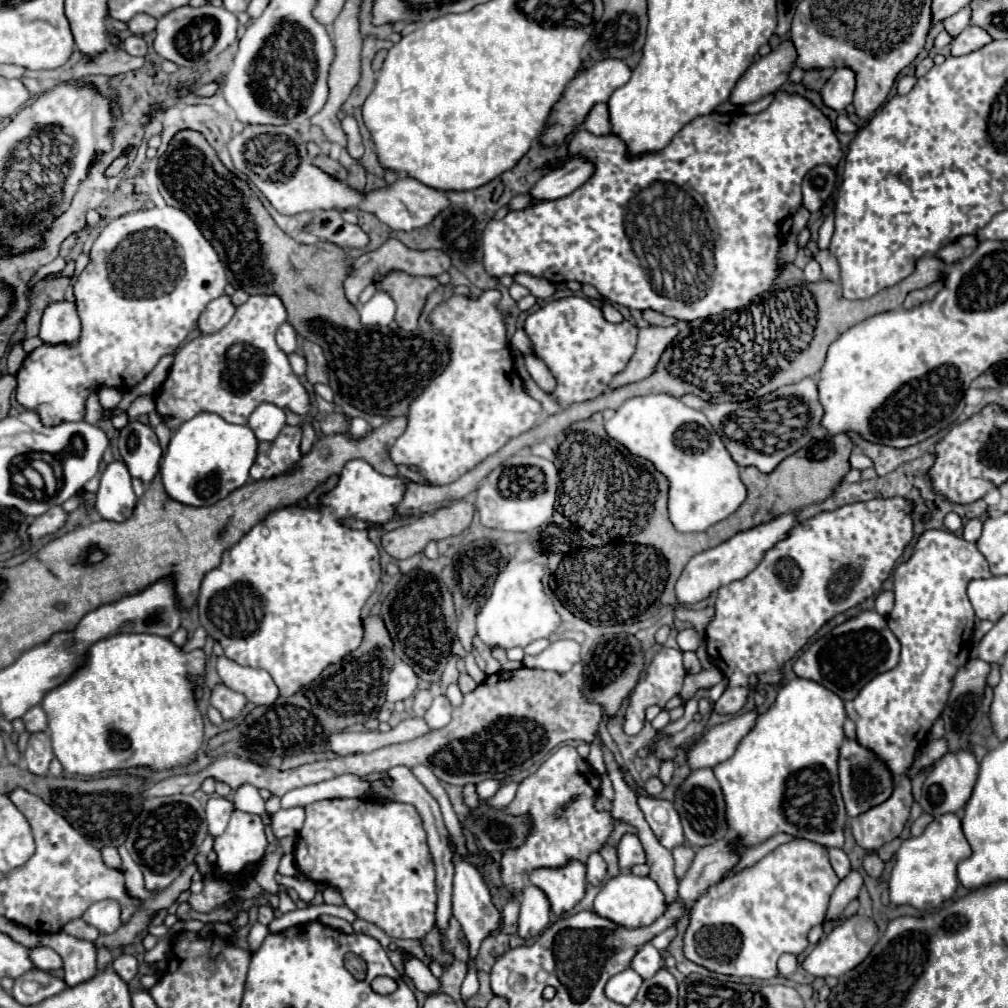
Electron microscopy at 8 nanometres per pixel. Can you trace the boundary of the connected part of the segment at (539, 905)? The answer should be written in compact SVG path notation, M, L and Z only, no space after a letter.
M529 884L523 892L521 892L521 912L519 912L519 936L521 938L533 938L537 934L541 934L551 920L551 908L549 908L549 900L545 900L545 892L541 892L541 888Z

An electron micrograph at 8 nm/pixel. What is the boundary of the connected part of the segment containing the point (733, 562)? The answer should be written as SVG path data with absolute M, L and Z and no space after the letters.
M783 514L783 516L779 516L767 524L743 530L743 532L735 534L731 540L693 556L689 560L689 564L685 566L681 578L677 580L677 586L675 586L677 600L683 600L681 602L683 606L691 606L691 604L705 600L711 592L719 590L721 586L725 586L733 580L745 578L757 566L757 562L763 558L763 554L787 536L787 532L793 528L793 524L795 524L795 514Z

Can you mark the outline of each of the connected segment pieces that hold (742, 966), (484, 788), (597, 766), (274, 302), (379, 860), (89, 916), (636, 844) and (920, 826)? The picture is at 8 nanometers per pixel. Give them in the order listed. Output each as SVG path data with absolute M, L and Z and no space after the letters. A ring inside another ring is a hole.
M809 840L781 844L751 868L715 882L695 900L689 912L689 926L683 934L685 958L717 974L771 980L779 976L777 960L783 954L801 954L809 946L807 934L813 926L823 924L829 898L837 884L839 878L831 868L827 848L821 848L821 844L813 844Z
M493 778L491 780L483 780L483 782L477 784L477 794L479 794L481 800L489 800L489 798L493 798L499 792L501 786L503 784L499 780L493 780Z
M595 740L593 744L590 746L590 753L587 757L589 764L595 770L595 772L599 775L603 775L606 771L603 761L603 756L601 752L601 740Z
M275 294L269 296L251 296L243 306L235 310L235 316L227 326L223 326L217 334L213 336L197 336L195 340L183 344L175 352L175 362L171 366L171 372L155 398L157 412L163 414L165 418L169 412L175 416L175 422L167 422L169 428L179 426L181 422L201 414L201 412L211 412L221 416L223 420L231 424L247 424L249 414L263 402L271 402L279 408L289 408L297 414L307 414L309 412L309 396L305 388L301 386L299 378L293 374L287 354L277 346L275 342L275 332L277 328L287 320L287 310L281 304L281 300ZM235 344L249 344L257 352L263 354L263 368L259 370L257 378L251 382L245 382L245 386L235 388L225 376L227 372L227 352Z
M335 798L309 804L307 820L299 832L295 846L297 868L313 882L337 888L347 904L361 920L383 928L391 938L421 940L435 926L435 866L429 854L427 836L421 818L411 804L383 804L355 798Z
M101 900L83 914L83 920L99 928L101 934L111 934L121 926L121 906L115 900Z
M625 834L621 842L617 844L619 852L619 868L625 870L625 866L635 866L635 864L645 864L645 854L639 838L635 834Z
M923 812L923 814L921 814L921 816L911 824L911 834L913 834L913 836L921 836L921 832L927 828L927 824L929 824L931 820L933 820L933 816Z

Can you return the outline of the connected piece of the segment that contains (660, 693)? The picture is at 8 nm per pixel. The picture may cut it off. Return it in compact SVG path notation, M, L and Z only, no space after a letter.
M661 648L655 658L645 666L645 676L637 682L637 686L633 688L627 706L625 706L625 718L623 718L623 732L633 736L639 734L645 726L645 712L649 706L665 706L673 696L677 696L681 692L683 686L683 678L685 678L687 670L683 668L683 652L677 648Z

